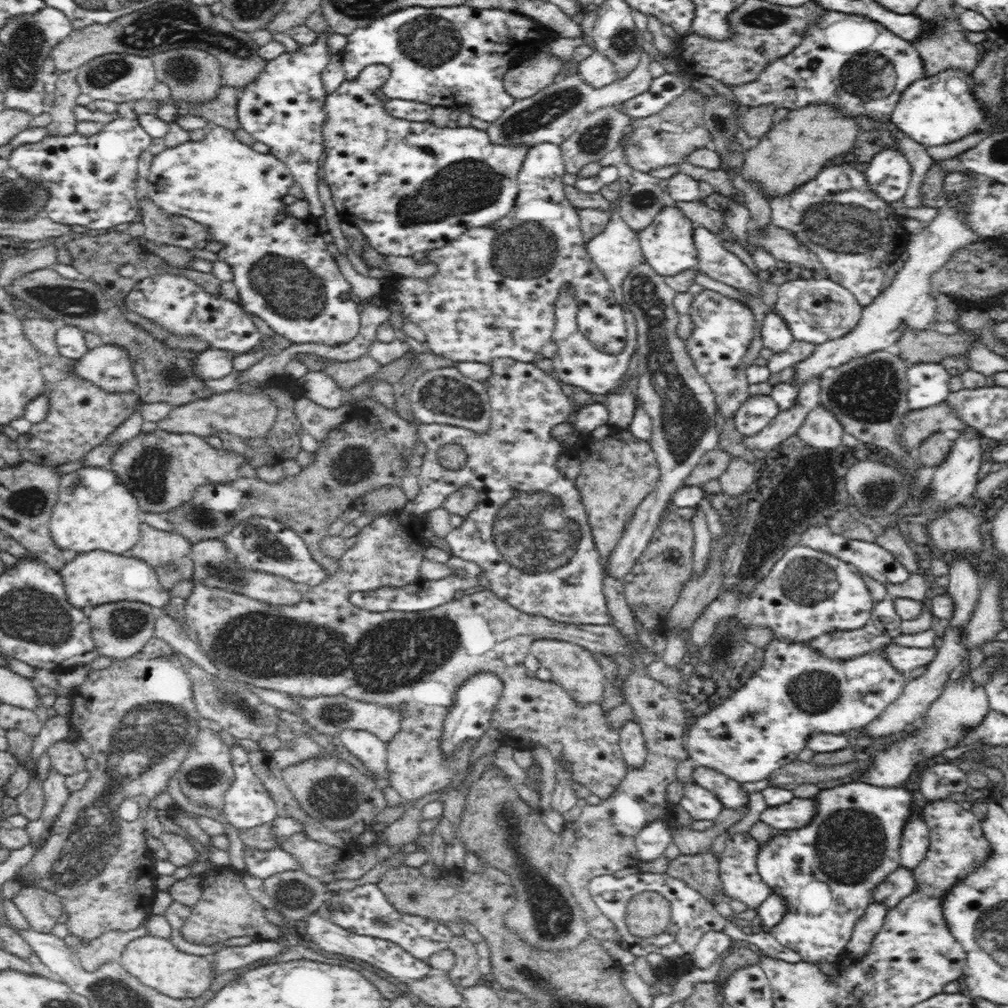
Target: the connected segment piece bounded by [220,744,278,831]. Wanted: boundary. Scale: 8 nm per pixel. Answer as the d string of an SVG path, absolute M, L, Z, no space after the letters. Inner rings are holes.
M237 744L230 748L235 775L230 788L225 794L225 803L222 813L220 814L221 820L232 824L232 826L235 826L240 831L260 826L260 824L273 822L273 820L278 817L275 802L270 796L270 793L264 788L264 785L260 782L260 779L256 776L256 773L252 770L251 764L249 763L248 752Z

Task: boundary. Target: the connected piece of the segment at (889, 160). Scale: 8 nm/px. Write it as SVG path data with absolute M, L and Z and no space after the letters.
M888 148L863 166L863 174L870 190L892 204L906 195L912 180L912 166L900 149Z

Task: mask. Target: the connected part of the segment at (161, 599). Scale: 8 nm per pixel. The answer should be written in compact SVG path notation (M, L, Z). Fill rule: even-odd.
M103 550L78 553L74 560L62 564L58 570L67 592L68 603L78 609L88 610L92 607L110 602L142 602L156 608L159 612L170 604L171 594L165 590L154 569L146 561Z

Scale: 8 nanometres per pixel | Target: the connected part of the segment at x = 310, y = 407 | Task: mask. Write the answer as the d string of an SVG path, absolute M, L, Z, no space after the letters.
M303 396L294 403L294 414L299 420L300 429L308 431L319 442L323 441L332 429L340 428L351 410L347 404L338 408L324 408Z

